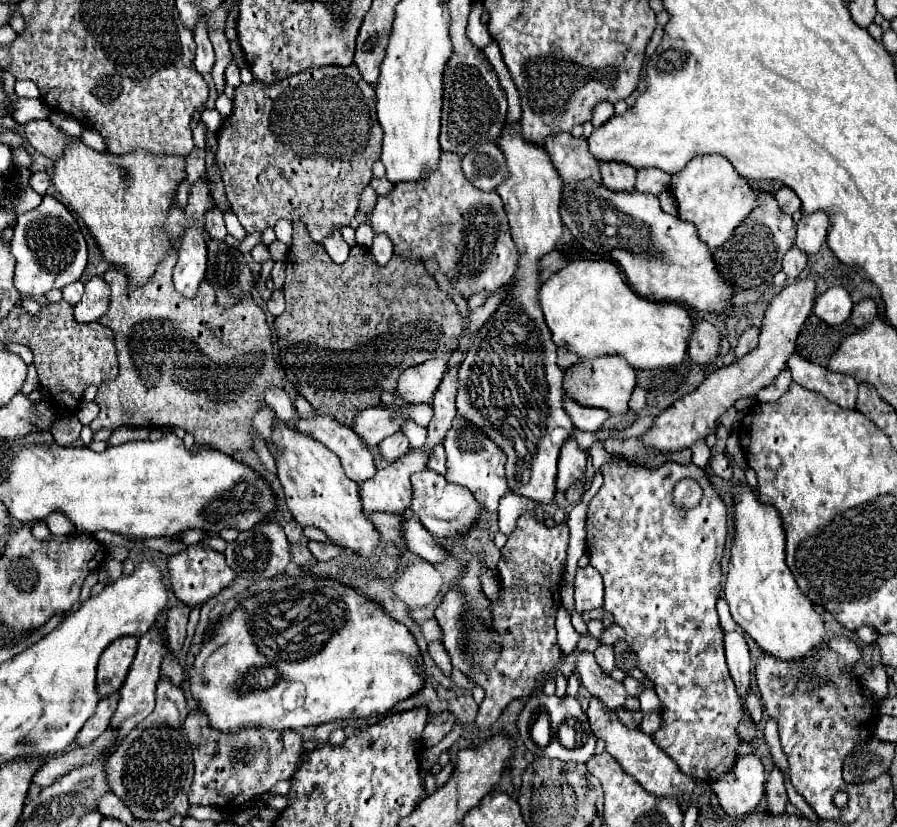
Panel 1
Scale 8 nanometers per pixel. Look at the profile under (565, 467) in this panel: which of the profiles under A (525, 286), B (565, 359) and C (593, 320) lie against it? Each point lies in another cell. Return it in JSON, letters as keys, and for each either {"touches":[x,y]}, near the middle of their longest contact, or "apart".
{"A":{"touches":[557,463]},"B":"apart","C":"apart"}

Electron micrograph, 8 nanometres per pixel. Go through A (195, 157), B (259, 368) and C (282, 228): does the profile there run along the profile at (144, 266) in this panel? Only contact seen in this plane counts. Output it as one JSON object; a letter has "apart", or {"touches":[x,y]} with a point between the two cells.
{"A":{"touches":[185,167]},"B":{"touches":[149,277]},"C":"apart"}

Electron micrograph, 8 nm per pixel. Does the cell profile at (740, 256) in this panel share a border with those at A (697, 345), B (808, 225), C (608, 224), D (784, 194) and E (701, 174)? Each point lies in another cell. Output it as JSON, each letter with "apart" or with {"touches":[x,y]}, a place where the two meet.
{"A":"apart","B":{"touches":[796,234]},"C":{"touches":[723,273]},"D":{"touches":[779,206]},"E":{"touches":[742,222]}}

